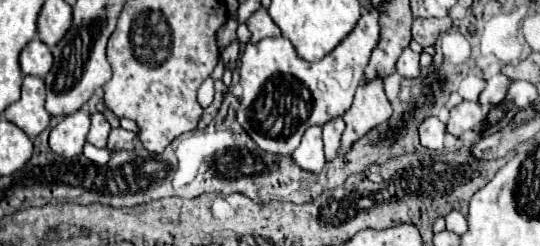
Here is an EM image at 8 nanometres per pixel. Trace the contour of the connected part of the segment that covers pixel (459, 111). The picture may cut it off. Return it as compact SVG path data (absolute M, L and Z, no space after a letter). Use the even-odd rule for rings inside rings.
M462 102L450 110L446 132L460 138L466 130L478 130L482 126L484 112L478 102Z

